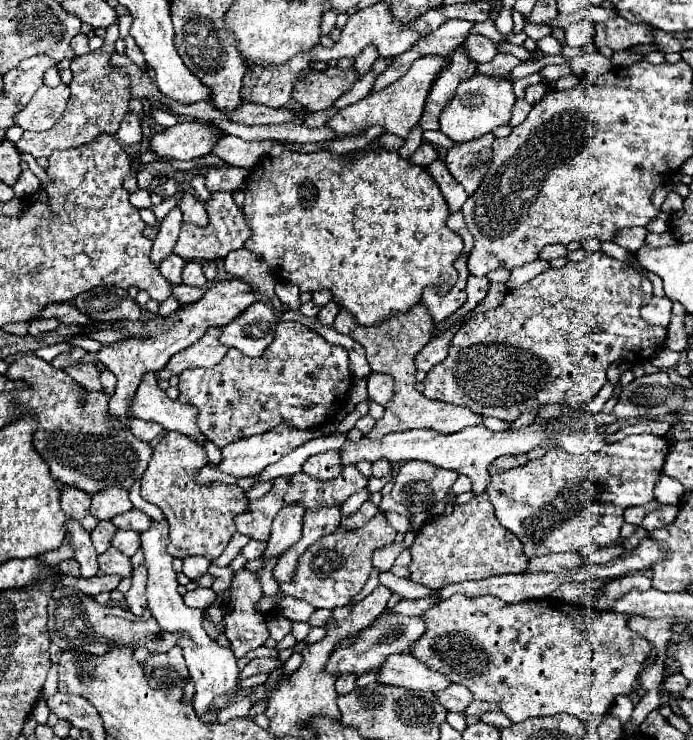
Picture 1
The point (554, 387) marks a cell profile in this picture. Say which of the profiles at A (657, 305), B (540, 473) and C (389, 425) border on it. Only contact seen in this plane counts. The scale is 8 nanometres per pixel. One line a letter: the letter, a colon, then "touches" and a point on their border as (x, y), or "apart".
A: touches (647, 321)
B: apart
C: touches (453, 403)

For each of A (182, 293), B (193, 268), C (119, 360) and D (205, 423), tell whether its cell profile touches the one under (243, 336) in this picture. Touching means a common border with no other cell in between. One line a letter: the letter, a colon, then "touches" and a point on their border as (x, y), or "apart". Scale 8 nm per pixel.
A: apart
B: apart
C: touches (239, 314)
D: touches (262, 352)

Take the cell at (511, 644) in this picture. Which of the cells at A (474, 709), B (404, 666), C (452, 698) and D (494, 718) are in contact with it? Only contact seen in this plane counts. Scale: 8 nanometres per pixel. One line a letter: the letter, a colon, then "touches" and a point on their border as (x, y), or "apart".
A: touches (489, 702)
B: touches (429, 667)
C: touches (464, 687)
D: touches (506, 715)

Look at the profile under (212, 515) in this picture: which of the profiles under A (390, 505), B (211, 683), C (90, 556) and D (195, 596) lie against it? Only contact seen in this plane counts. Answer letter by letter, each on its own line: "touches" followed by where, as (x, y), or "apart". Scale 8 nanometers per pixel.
A: apart
B: touches (168, 540)
C: apart
D: apart

